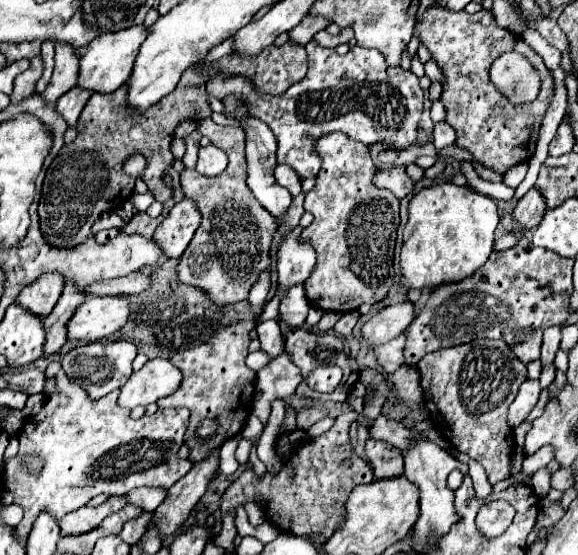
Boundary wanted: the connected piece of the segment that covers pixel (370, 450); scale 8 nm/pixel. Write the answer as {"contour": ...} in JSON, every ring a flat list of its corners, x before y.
{"contour":[[368,438,366,440,366,456,372,464,376,480,396,478,404,472,402,452,398,448,394,448,392,444,384,444,380,440]]}

